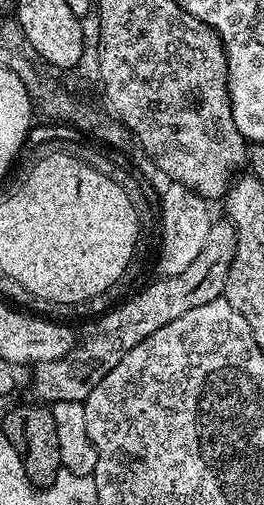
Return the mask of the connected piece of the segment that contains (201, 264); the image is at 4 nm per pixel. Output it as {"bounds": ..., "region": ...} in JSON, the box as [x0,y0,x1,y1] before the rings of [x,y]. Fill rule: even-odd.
{"bounds":[28,220,236,404],"region":[[[228,220],[211,221],[208,228],[208,240],[204,240],[204,248],[188,268],[179,274],[168,274],[159,277],[159,282],[143,288],[139,294],[130,299],[119,301],[118,305],[105,311],[99,322],[91,321],[86,335],[81,335],[80,341],[73,351],[60,360],[39,362],[33,367],[32,377],[28,382],[31,399],[42,404],[53,404],[72,400],[85,403],[88,396],[92,396],[92,388],[136,348],[152,332],[160,332],[166,324],[178,320],[185,312],[211,303],[225,293],[228,280],[228,268],[232,268],[232,260],[236,254],[236,230]],[[94,322],[94,323],[93,323]]]}

